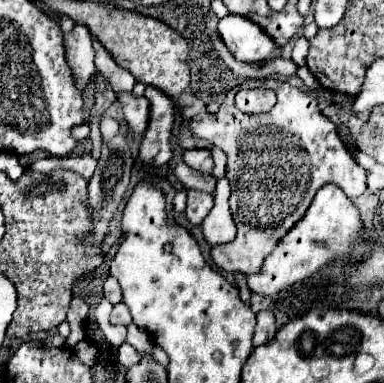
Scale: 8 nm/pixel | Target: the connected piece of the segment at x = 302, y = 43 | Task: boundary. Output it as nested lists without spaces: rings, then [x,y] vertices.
[[[302,35],[302,37],[299,37],[295,41],[292,51],[292,59],[294,59],[296,63],[304,63],[304,59],[306,59],[306,53],[308,53],[308,39]]]

